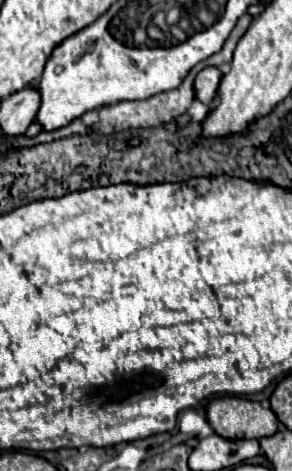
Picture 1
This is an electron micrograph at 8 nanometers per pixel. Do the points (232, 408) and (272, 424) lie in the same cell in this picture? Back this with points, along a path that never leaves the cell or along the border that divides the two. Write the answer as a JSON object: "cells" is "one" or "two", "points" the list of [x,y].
{"cells":"one","points":[[250,413]]}

